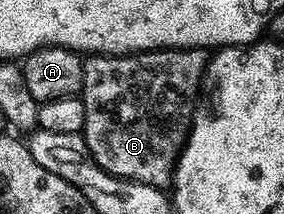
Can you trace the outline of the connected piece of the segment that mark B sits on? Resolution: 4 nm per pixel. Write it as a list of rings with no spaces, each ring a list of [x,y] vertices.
[[[166,48],[163,50],[147,50],[136,54],[118,56],[116,54],[95,54],[84,59],[83,84],[81,85],[80,97],[85,105],[85,128],[83,137],[89,155],[92,156],[99,168],[103,168],[108,174],[114,174],[116,178],[126,178],[131,182],[142,182],[148,186],[165,188],[172,183],[173,172],[177,168],[177,157],[185,148],[185,139],[189,136],[189,128],[198,105],[197,93],[202,93],[205,67],[207,65],[207,54],[201,48]]]

